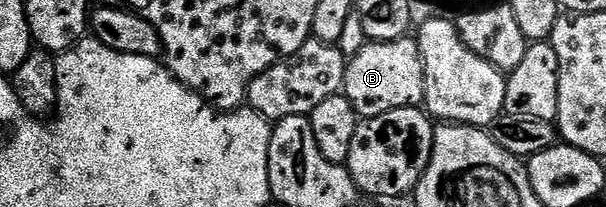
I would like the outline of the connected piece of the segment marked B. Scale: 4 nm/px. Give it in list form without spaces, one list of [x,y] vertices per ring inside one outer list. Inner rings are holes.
[[[405,37],[385,43],[368,41],[365,44],[365,47],[356,56],[351,56],[348,59],[342,92],[354,105],[357,116],[371,117],[382,113],[390,113],[390,109],[423,104],[426,99],[428,77],[424,74],[424,57],[420,52],[419,42],[415,38]]]

